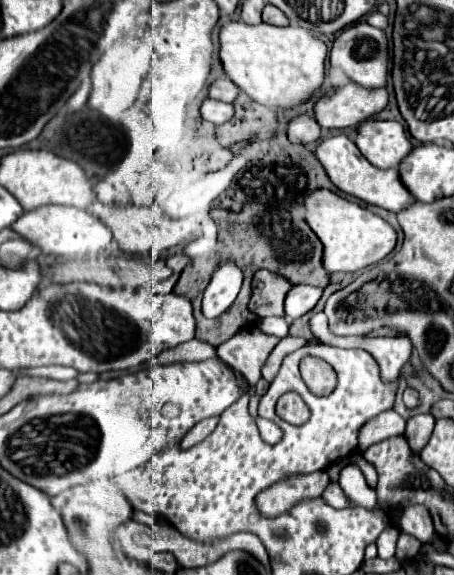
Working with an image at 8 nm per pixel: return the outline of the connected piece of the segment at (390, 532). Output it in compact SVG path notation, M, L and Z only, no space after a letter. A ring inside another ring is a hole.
M386 527L386 529L378 535L376 547L378 547L378 557L380 557L380 559L390 559L395 556L399 532L396 527Z

